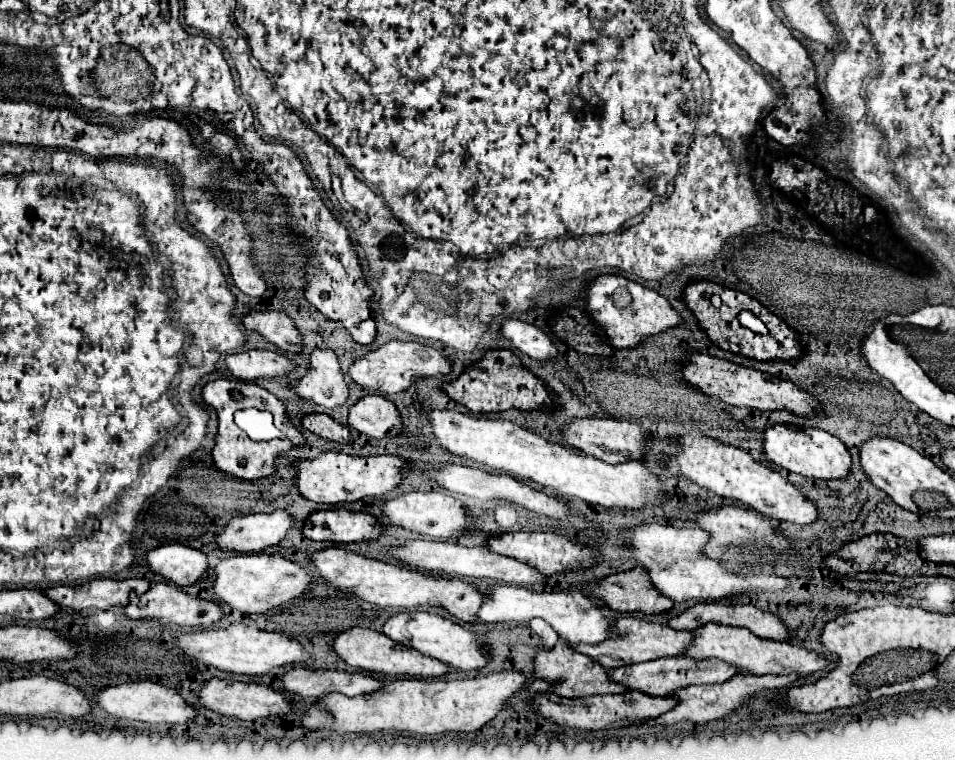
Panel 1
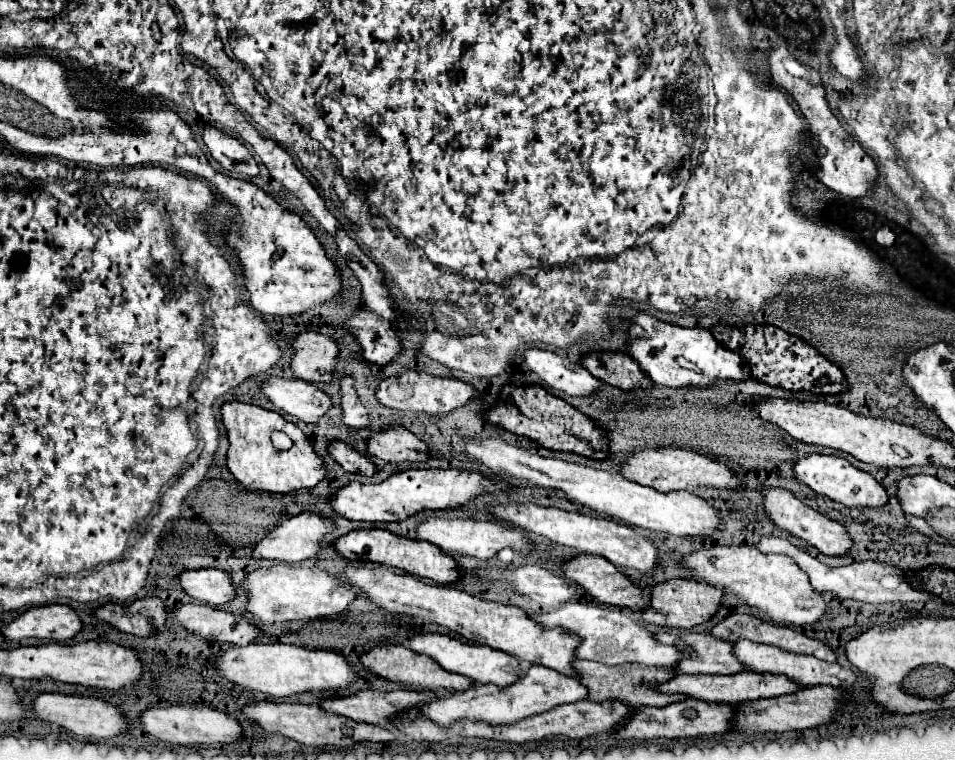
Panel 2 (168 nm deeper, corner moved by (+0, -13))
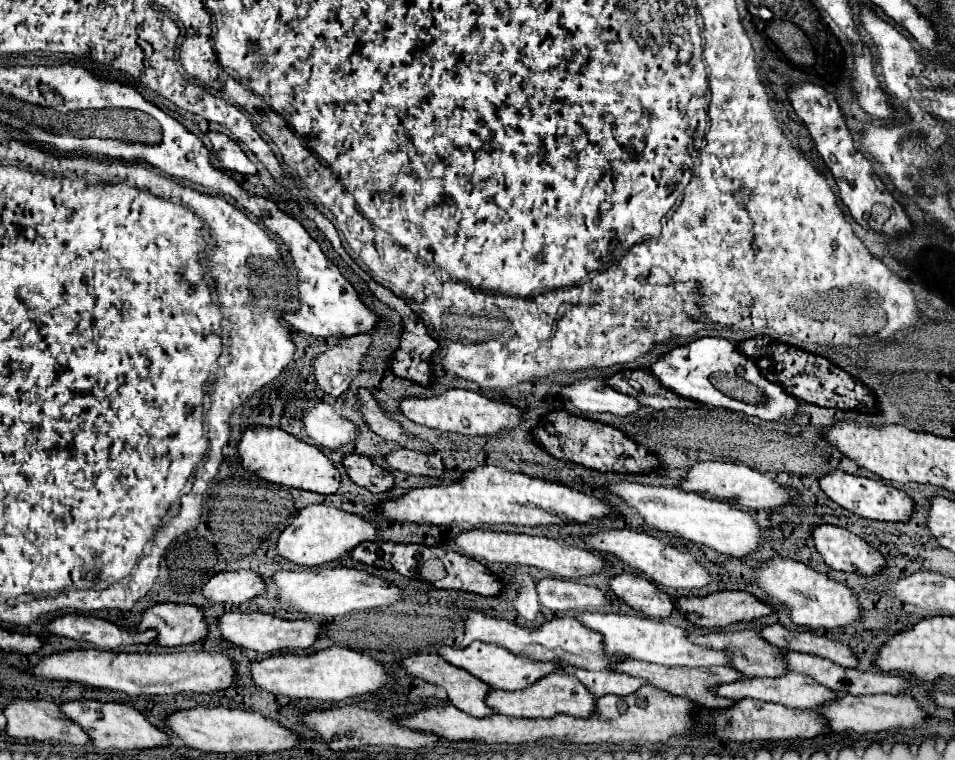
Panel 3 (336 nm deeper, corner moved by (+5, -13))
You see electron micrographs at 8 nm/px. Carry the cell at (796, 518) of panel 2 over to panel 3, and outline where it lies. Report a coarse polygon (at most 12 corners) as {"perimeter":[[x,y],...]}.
{"perimeter":[[846,528],[812,538],[834,570],[874,576],[886,558]]}

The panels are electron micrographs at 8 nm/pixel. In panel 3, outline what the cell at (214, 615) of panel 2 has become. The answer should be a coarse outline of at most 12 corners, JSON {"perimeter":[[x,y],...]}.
{"perimeter":[[226,612],[222,636],[248,650],[308,650],[314,618]]}

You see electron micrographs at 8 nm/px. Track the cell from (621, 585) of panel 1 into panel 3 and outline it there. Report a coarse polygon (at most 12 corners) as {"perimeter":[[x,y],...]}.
{"perimeter":[[748,592],[680,598],[692,624],[724,628],[772,614]]}

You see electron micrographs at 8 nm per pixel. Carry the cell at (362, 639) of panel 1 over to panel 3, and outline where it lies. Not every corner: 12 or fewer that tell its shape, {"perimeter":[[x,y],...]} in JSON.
{"perimeter":[[438,654],[402,660],[412,676],[442,686],[458,710],[492,716],[492,688]]}

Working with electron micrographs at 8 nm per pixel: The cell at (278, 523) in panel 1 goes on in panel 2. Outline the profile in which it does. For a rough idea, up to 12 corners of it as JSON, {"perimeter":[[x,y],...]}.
{"perimeter":[[301,512],[279,524],[251,556],[287,564],[319,552],[331,520]]}

